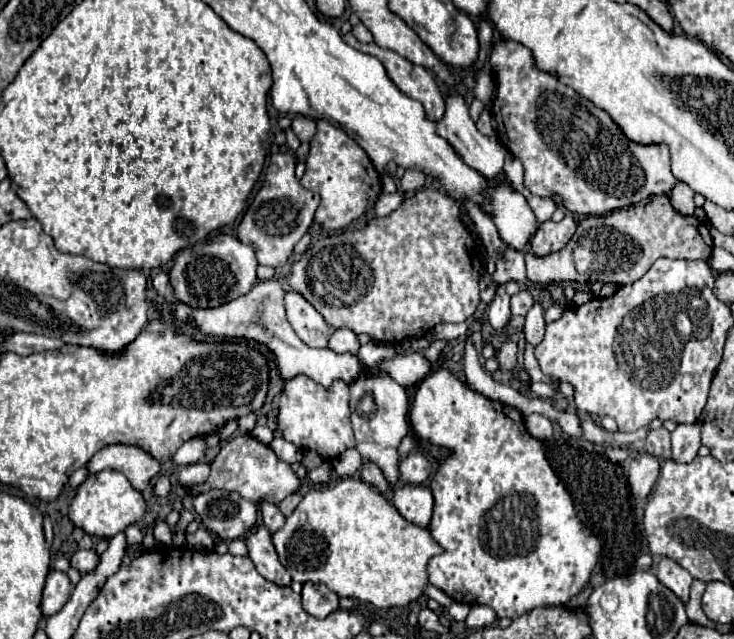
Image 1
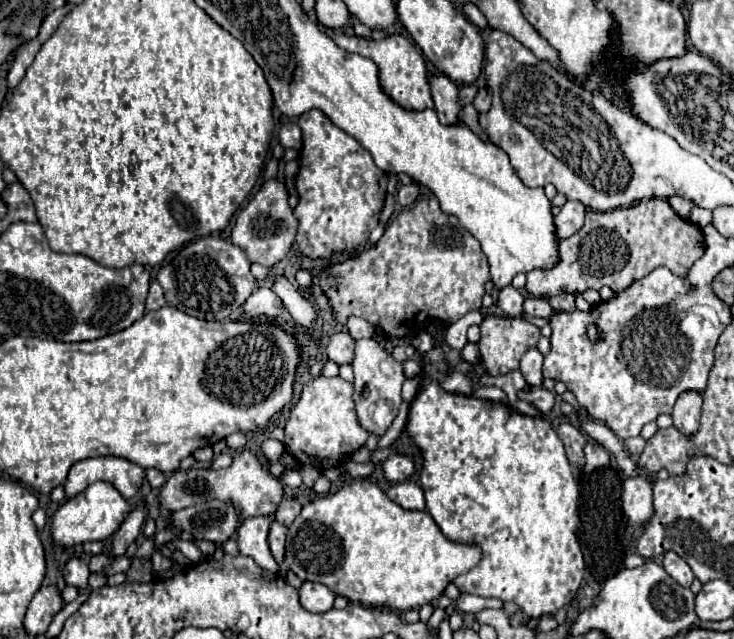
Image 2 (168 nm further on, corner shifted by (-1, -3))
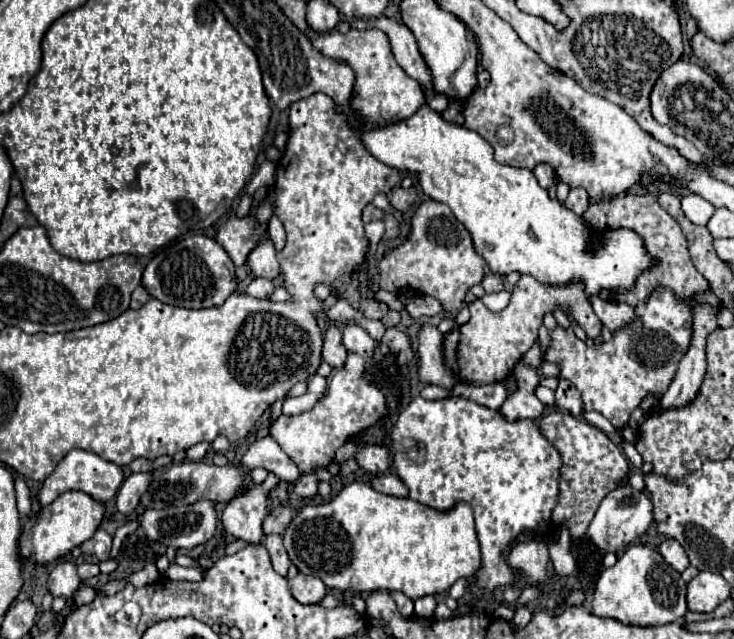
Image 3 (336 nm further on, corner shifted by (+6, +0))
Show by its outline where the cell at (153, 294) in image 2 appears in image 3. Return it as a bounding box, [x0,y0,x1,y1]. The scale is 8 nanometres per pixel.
[130,285,150,309]

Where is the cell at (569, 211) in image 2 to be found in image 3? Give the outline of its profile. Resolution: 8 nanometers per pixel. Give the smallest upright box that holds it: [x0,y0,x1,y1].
[564,187,590,215]

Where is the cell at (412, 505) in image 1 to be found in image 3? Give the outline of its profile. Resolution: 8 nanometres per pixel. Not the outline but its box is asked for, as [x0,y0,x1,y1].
[370,473,408,497]

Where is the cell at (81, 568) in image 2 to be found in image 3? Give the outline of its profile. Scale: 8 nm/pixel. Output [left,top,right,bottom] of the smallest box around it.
[48,561,80,597]

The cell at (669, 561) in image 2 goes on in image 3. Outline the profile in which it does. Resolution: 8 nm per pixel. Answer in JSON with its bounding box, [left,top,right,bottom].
[658,539,690,573]

